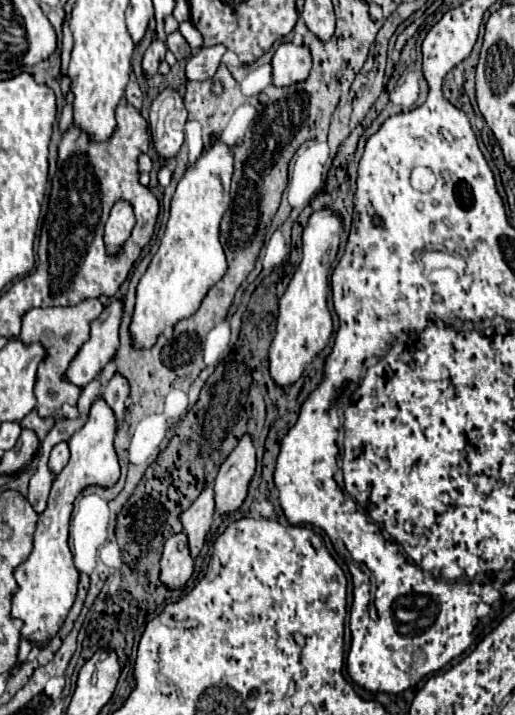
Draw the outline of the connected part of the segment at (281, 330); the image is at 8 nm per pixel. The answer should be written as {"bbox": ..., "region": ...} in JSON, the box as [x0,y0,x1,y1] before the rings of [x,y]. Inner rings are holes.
{"bbox":[270,206,342,384],"region":[[[328,206],[312,212],[302,234],[302,262],[296,268],[286,292],[280,298],[280,316],[274,342],[270,346],[270,374],[276,384],[296,382],[312,358],[328,344],[332,334],[332,316],[328,310],[328,272],[338,254],[342,236],[342,218]]]}

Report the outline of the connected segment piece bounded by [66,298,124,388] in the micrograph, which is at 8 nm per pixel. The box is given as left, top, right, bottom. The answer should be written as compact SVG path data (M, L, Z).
M112 300L104 312L92 322L90 340L80 348L72 366L68 368L66 378L84 388L90 380L98 376L98 372L110 362L110 358L118 350L118 330L122 320L122 300Z

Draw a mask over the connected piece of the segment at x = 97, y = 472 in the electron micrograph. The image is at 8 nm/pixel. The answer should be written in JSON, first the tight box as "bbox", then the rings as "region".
{"bbox":[12,396,120,646],"region":[[[100,396],[92,402],[90,416],[86,424],[76,430],[70,438],[70,462],[66,468],[54,478],[48,508],[40,514],[36,534],[34,534],[34,550],[30,558],[16,570],[18,592],[12,598],[12,616],[22,620],[22,638],[32,640],[34,646],[44,646],[56,632],[60,630],[68,610],[74,604],[78,590],[78,570],[74,566],[70,548],[68,548],[68,522],[70,512],[76,500],[76,494],[88,484],[112,486],[120,478],[120,466],[114,450],[114,434],[116,434],[116,416],[106,400]]]}

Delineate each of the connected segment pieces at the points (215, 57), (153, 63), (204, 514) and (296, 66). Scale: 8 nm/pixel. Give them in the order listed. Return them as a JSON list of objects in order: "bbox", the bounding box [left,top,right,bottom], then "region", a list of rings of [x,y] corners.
[{"bbox":[186,46,226,80],"region":[[[202,46],[198,52],[194,52],[194,56],[190,56],[188,64],[186,64],[186,78],[188,80],[208,80],[212,78],[212,74],[216,72],[216,68],[220,66],[220,58],[226,52],[224,46]]]},{"bbox":[142,38,168,76],"region":[[[158,38],[148,46],[148,50],[144,54],[144,60],[142,60],[142,68],[144,68],[144,72],[148,76],[154,76],[158,72],[158,64],[164,60],[166,50],[168,50],[166,44],[162,40],[158,40]]]},{"bbox":[182,488,216,558],"region":[[[206,488],[194,500],[194,504],[182,514],[182,524],[184,524],[184,532],[188,534],[188,546],[190,546],[192,558],[196,558],[204,546],[206,534],[208,534],[212,518],[214,518],[214,510],[216,510],[214,490]]]},{"bbox":[272,42,312,86],"region":[[[284,42],[278,46],[272,58],[272,82],[274,86],[290,86],[292,82],[300,82],[308,78],[312,66],[310,48],[306,44],[296,46],[292,42]]]}]

